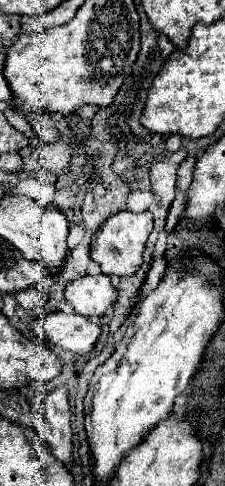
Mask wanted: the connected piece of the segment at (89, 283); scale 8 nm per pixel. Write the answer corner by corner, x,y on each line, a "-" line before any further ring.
84,275
80,279
74,279
66,283
64,299
74,307
76,313
84,317
102,317
108,307
116,301
118,293
114,285
110,283
108,275

